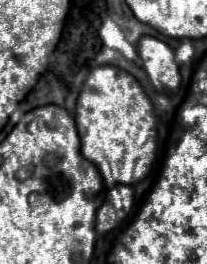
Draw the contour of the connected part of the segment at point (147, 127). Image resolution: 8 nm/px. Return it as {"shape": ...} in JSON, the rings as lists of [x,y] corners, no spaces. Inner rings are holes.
{"shape":[[[109,65],[95,67],[89,71],[89,75],[83,83],[83,93],[79,95],[79,101],[77,101],[77,131],[81,137],[83,157],[97,165],[107,187],[113,187],[119,183],[133,185],[151,171],[151,165],[155,159],[155,149],[157,149],[155,123],[157,121],[155,121],[153,105],[151,105],[149,97],[143,93],[143,89],[135,77],[131,77],[123,69],[109,67]]]}

